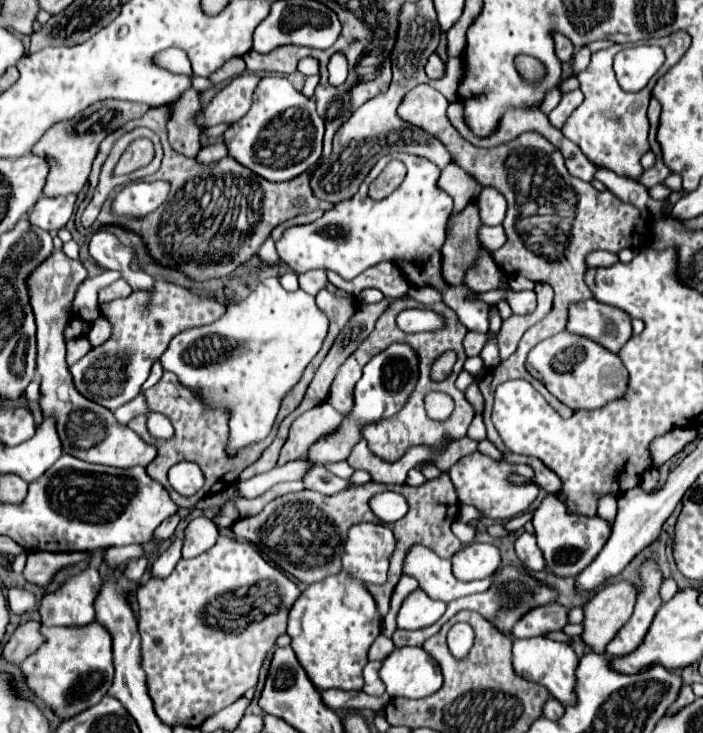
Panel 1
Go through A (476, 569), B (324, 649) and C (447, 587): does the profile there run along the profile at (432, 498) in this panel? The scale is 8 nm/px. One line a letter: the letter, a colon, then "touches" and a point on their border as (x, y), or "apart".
A: touches (456, 552)
B: touches (378, 609)
C: touches (428, 548)

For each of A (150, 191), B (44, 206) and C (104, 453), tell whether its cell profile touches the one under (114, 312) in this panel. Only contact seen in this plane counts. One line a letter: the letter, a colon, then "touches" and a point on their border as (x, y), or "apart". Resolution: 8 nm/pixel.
A: apart
B: apart
C: touches (84, 395)

